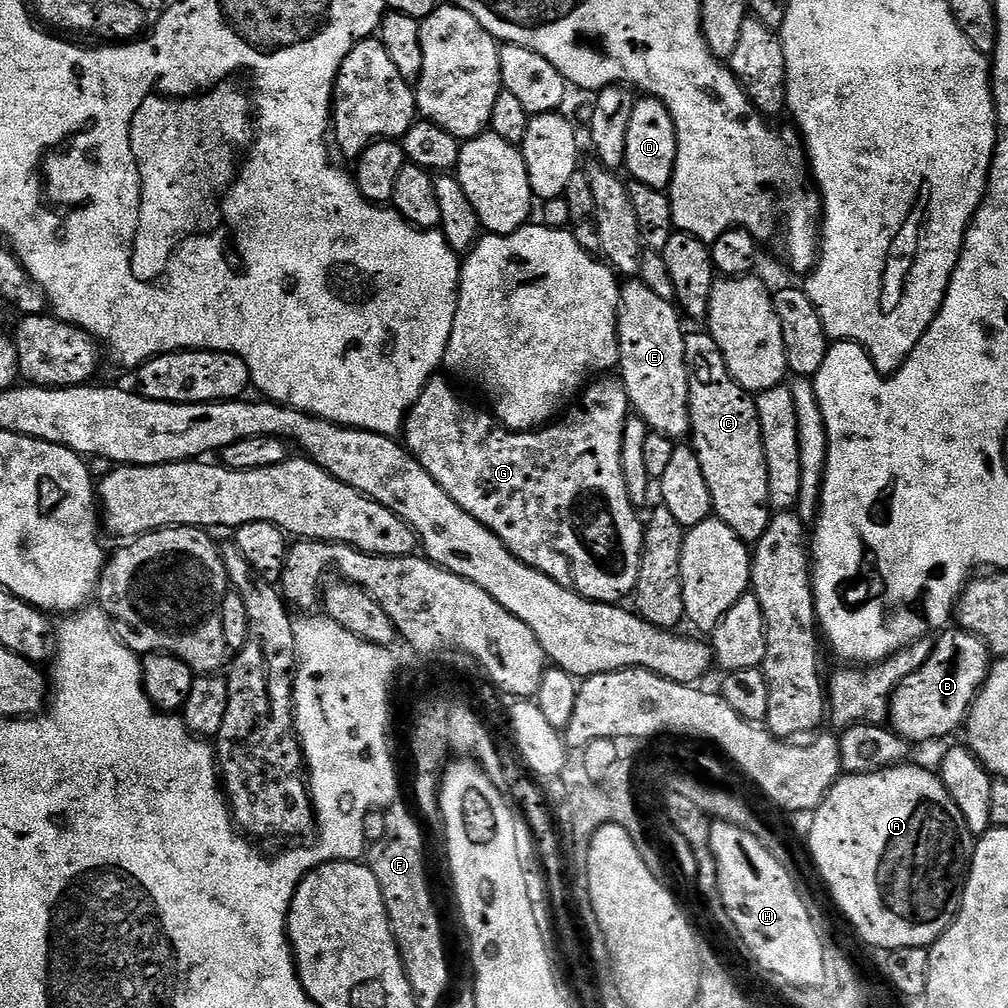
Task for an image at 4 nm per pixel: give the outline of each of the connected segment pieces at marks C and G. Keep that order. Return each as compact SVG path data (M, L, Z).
M689 331L684 337L684 361L686 362L686 370L688 371L688 413L690 414L690 447L698 454L698 466L702 466L702 475L706 477L706 486L710 486L710 498L712 499L712 511L715 519L726 522L726 526L730 526L730 530L734 530L734 534L738 534L738 538L745 544L755 545L757 540L762 538L762 534L766 534L766 526L770 519L770 509L768 507L768 471L766 470L766 450L762 446L762 430L758 422L758 410L753 393L748 392L742 387L735 378L730 374L730 370L726 366L726 358L722 358L722 350L718 350L718 342L714 342L714 338L709 336L707 331L700 332Z
M612 374L593 379L583 389L584 404L573 403L559 419L539 430L512 432L499 423L491 411L479 412L474 405L467 404L446 381L440 379L429 380L428 385L422 390L418 402L414 402L414 406L404 417L402 429L403 443L412 453L413 458L426 470L426 474L430 474L430 478L434 478L434 482L438 486L442 486L442 490L446 490L446 494L450 494L450 498L454 498L454 502L458 502L458 506L462 506L462 510L466 510L466 514L478 518L478 522L482 522L482 526L486 526L493 532L526 566L554 578L554 582L566 586L571 592L577 592L587 600L596 600L600 604L616 604L623 601L620 600L623 596L631 597L635 593L638 582L645 521L636 517L637 505L632 503L630 494L626 490L626 482L622 478L622 430L630 415L628 391L623 380Z

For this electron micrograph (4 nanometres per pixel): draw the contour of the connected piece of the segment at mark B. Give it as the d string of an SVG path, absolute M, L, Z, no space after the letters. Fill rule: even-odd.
M959 626L949 627L935 637L927 662L906 682L899 684L888 701L888 720L893 732L913 745L940 740L965 727L972 703L988 676L990 653L974 634Z

